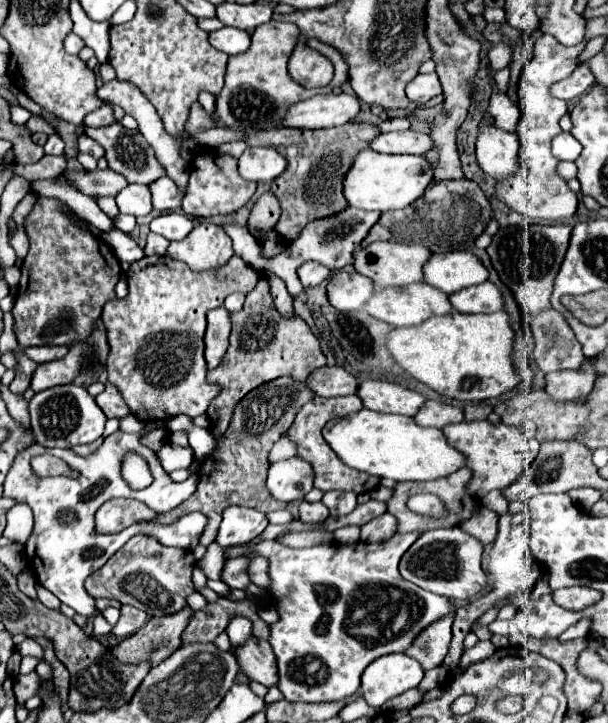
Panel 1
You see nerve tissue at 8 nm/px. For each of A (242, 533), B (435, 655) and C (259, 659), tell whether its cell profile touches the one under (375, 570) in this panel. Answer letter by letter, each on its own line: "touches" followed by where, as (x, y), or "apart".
A: touches (236, 544)
B: touches (425, 627)
C: touches (275, 660)

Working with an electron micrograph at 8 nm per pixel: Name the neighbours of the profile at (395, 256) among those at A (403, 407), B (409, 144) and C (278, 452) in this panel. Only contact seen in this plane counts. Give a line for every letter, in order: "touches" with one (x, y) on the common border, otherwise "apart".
A: apart
B: apart
C: apart

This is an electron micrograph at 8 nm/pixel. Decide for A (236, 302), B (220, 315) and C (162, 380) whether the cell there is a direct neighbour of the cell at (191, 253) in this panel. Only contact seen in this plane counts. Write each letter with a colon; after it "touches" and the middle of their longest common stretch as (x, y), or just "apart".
A: apart
B: apart
C: touches (192, 268)

